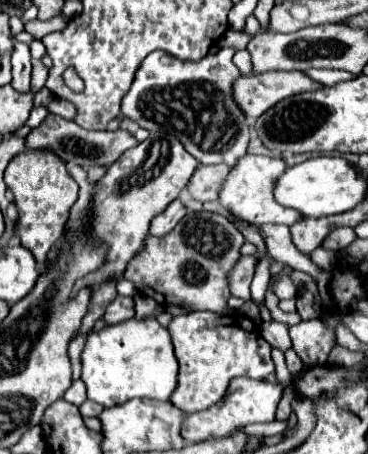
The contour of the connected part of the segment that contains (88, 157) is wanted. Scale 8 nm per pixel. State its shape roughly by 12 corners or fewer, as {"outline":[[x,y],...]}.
{"outline":[[48,113],[26,149],[52,149],[84,169],[112,165],[138,141]]}

